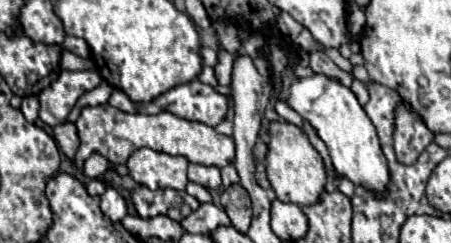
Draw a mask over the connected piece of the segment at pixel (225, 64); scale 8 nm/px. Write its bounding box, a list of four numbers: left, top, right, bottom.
[214,48,233,86]

